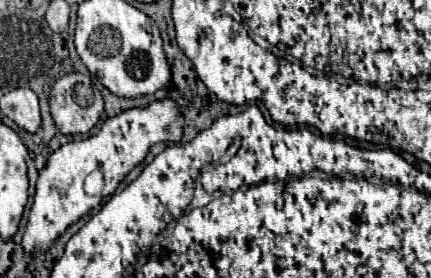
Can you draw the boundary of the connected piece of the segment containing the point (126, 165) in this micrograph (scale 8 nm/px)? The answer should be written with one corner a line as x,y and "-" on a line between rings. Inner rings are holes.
163,99
145,109
129,109
119,113
117,117
109,117
95,137
71,141
59,147
51,155
45,169
39,171
37,193
23,235
23,249
31,255
47,251
71,223
83,217
89,209
97,207
103,197
111,195
117,189
119,181
145,159
151,145
159,141
179,141
181,135
183,117
177,113
177,105
173,99
-
93,171
99,171
103,175
103,185
95,195
89,195
85,189
85,181

